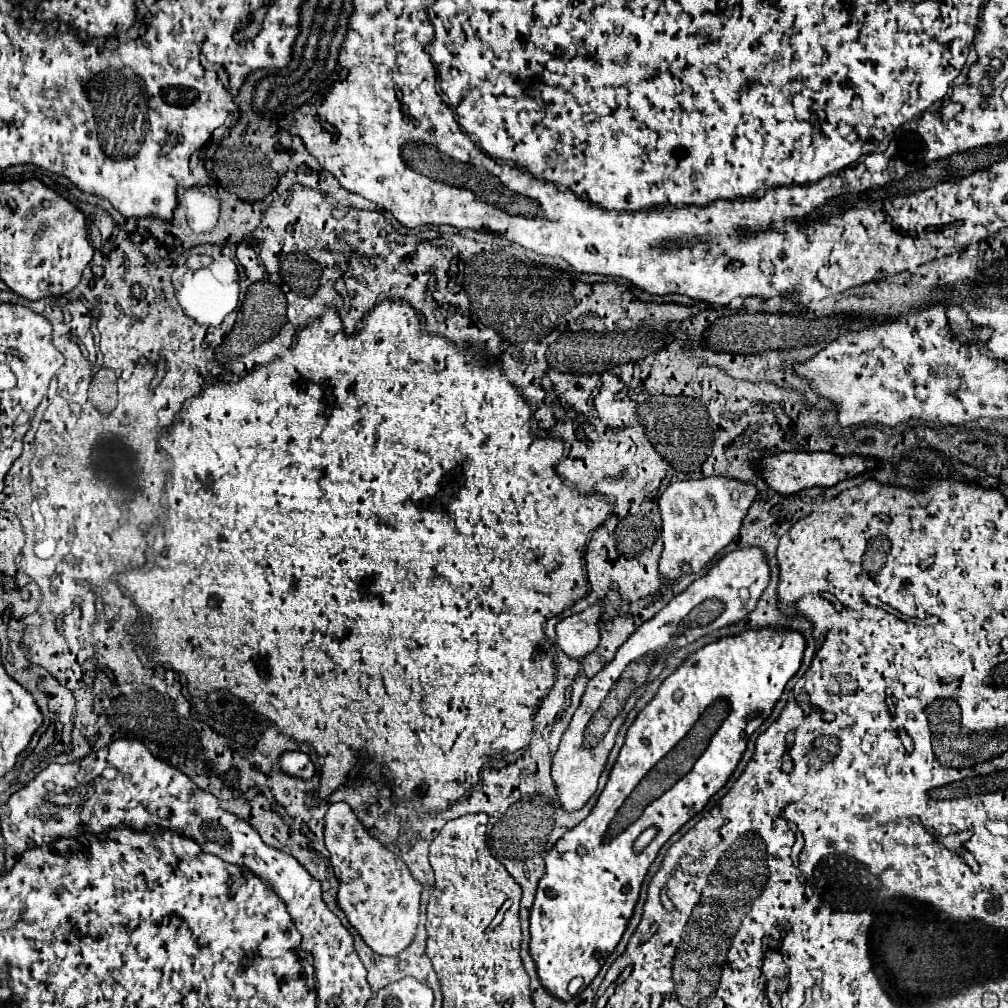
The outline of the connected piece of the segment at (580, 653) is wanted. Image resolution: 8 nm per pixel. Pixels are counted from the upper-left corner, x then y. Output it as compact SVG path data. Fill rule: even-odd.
M598 601L596 607L588 607L586 611L566 617L556 625L556 643L570 659L582 661L598 649L602 621L600 607L606 607L606 603Z

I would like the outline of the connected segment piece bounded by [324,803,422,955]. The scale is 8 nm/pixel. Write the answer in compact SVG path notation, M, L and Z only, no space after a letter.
M332 803L324 817L324 843L340 881L338 905L368 947L380 955L398 955L414 939L420 913L422 885L414 881L406 863L368 835L346 803Z

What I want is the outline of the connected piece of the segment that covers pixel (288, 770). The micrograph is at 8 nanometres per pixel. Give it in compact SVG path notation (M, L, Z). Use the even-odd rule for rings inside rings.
M284 751L280 757L278 757L278 765L282 769L282 773L290 775L290 777L298 777L298 779L312 779L316 769L310 761L308 755L304 755L302 751Z

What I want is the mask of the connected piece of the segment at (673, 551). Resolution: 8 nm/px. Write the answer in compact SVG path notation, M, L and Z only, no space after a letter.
M726 477L672 483L658 501L664 539L664 551L658 567L660 577L674 581L678 577L702 571L740 533L742 521L754 501L754 495L754 485Z

